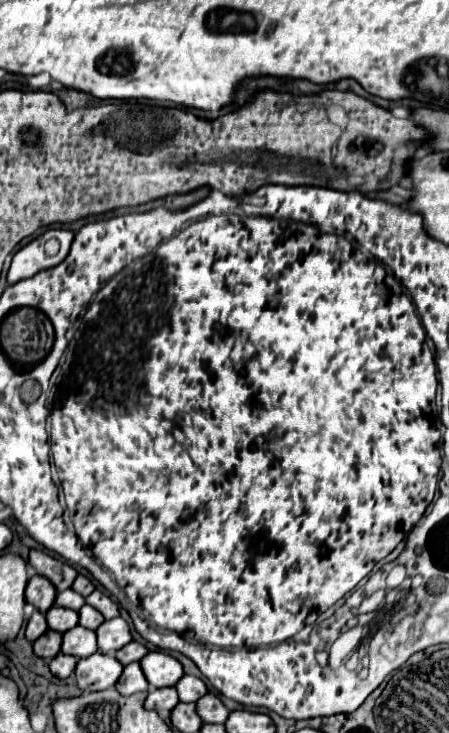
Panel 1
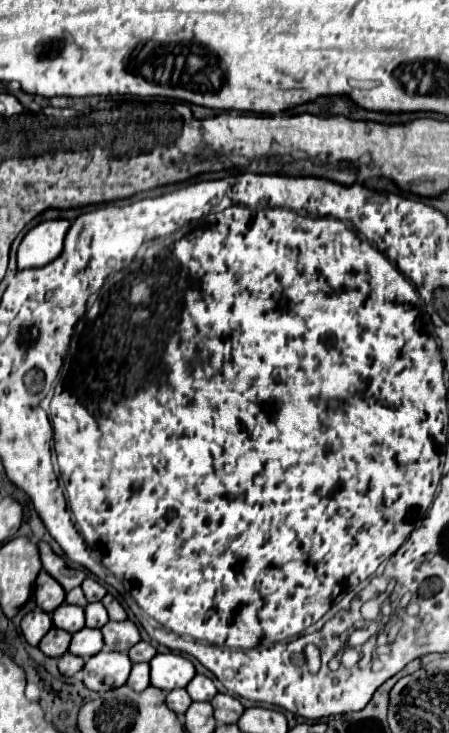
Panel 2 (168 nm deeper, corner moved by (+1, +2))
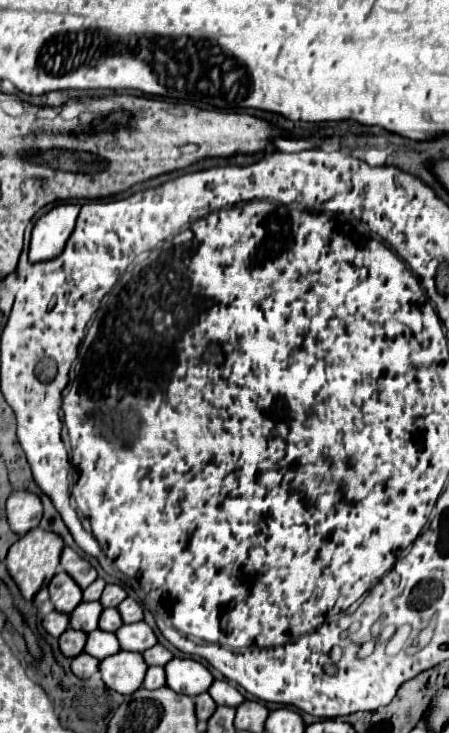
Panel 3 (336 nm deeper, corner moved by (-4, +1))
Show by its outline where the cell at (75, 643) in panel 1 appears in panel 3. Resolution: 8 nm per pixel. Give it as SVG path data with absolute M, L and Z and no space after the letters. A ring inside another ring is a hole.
M93 631L89 633L89 639L87 639L87 645L85 645L85 653L97 657L99 661L103 661L105 657L113 655L121 651L119 643L117 643L117 635L115 633L107 633L107 631Z

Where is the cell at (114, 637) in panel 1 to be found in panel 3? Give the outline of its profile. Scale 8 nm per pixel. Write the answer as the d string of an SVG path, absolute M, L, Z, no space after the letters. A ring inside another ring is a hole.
M139 621L133 625L123 625L115 635L117 635L123 651L143 653L149 647L157 645L157 635L145 621Z

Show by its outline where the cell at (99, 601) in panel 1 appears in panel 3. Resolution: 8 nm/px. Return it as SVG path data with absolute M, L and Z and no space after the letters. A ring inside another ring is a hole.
M125 599L119 607L119 613L123 617L123 623L137 623L137 621L143 621L143 609L141 605L135 601L135 599Z

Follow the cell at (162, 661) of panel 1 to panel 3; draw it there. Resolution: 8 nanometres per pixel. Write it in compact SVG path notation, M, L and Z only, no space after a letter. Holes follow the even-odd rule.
M173 659L169 665L165 665L167 671L167 685L183 695L197 697L205 691L209 691L211 683L215 681L211 671L193 659Z

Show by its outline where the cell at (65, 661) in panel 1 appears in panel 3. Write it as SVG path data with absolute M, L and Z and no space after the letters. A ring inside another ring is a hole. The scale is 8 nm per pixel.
M81 653L71 661L71 669L79 679L89 679L93 673L99 671L99 659L93 659L89 653Z

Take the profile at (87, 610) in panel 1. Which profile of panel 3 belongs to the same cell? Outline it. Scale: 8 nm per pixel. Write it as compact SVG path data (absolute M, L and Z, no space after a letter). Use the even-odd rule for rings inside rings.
M103 609L101 619L99 619L99 629L103 631L117 631L123 625L121 615L117 609Z

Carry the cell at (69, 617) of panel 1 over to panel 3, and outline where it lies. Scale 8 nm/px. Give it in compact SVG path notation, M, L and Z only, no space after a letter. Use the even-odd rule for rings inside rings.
M99 601L81 603L81 605L75 607L75 611L71 613L71 627L73 627L73 629L81 629L81 631L85 631L85 633L95 631L101 611L103 611L103 605L101 605Z

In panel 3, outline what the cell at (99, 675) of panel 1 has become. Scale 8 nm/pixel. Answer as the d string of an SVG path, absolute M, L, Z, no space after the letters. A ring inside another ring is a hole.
M119 651L101 661L101 675L105 685L123 695L131 695L143 685L147 669L149 665L145 663L141 653Z

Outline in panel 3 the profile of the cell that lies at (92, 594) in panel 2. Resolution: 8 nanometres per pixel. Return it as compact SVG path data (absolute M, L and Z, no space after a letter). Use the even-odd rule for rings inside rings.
M107 585L103 595L101 595L101 605L103 607L117 607L125 597L127 597L127 593L125 593L123 587L119 587L119 585Z

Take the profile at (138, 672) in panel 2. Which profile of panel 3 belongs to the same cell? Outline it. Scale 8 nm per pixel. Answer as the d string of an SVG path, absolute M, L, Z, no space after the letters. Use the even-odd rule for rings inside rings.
M149 667L147 675L145 675L145 683L143 687L145 689L159 689L165 685L165 669L163 667Z

